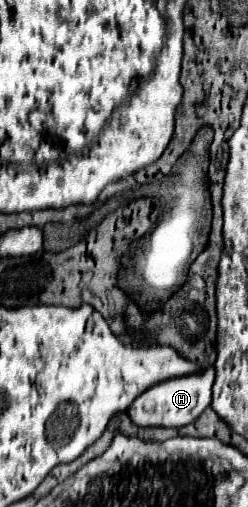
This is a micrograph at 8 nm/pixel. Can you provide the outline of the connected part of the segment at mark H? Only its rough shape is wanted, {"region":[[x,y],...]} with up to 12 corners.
{"region":[[215,370],[169,378],[127,410],[137,426],[185,426],[212,400]]}

